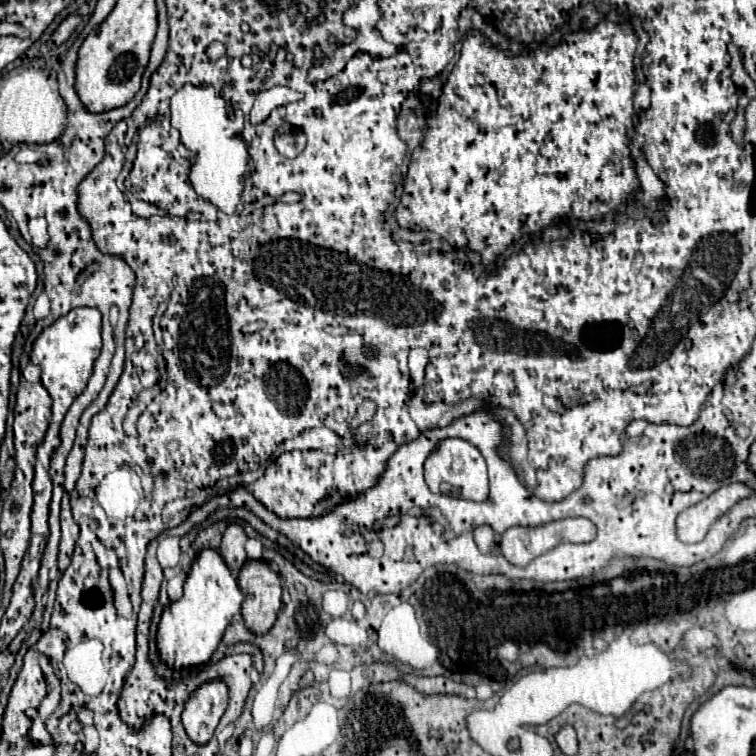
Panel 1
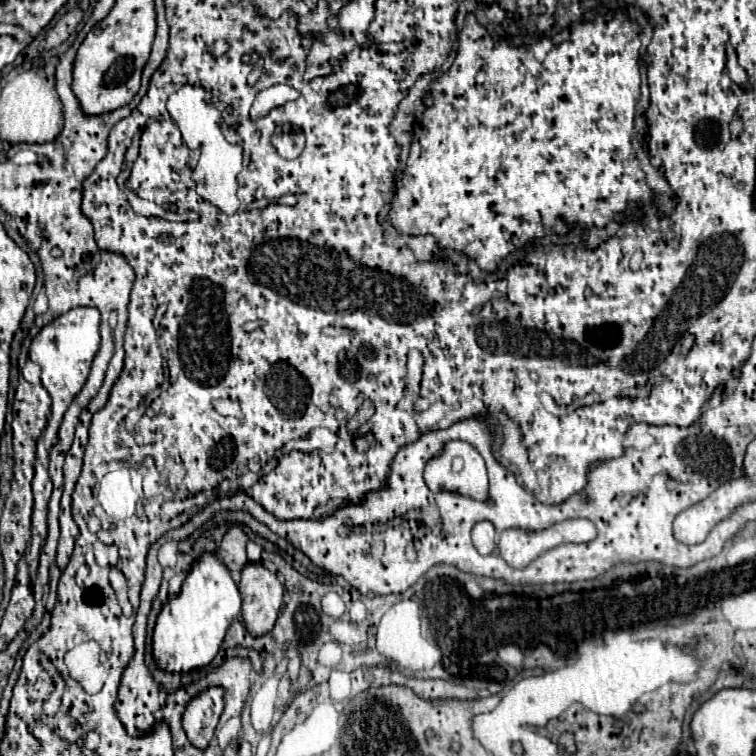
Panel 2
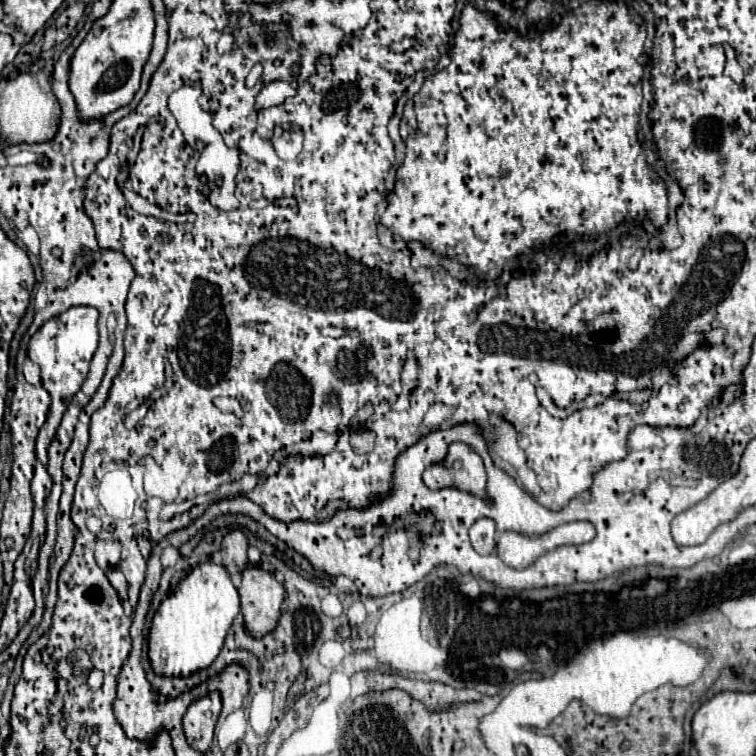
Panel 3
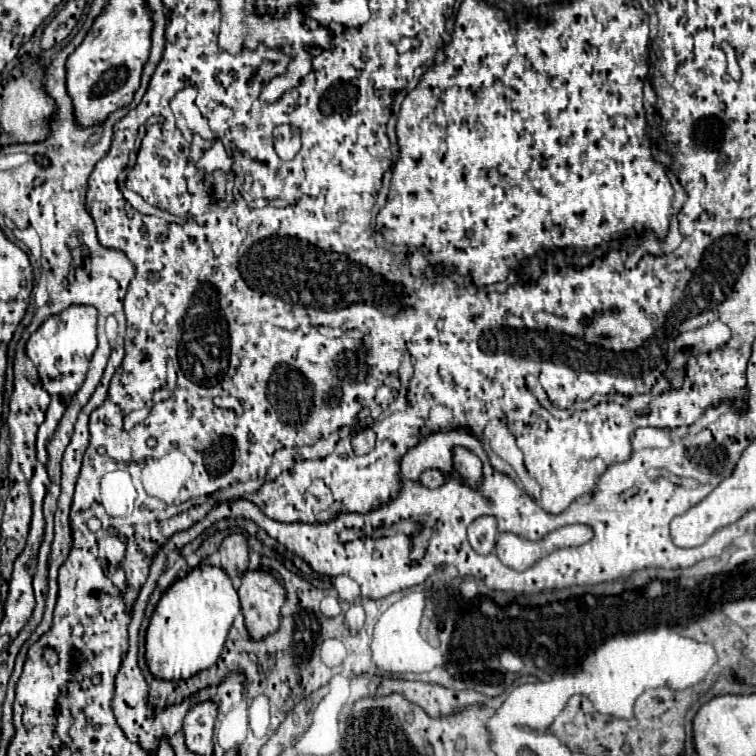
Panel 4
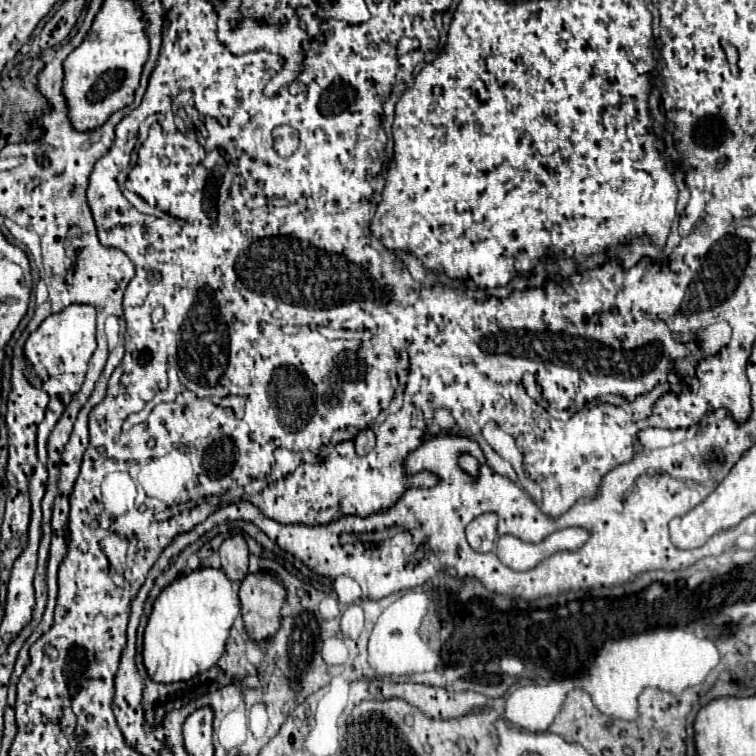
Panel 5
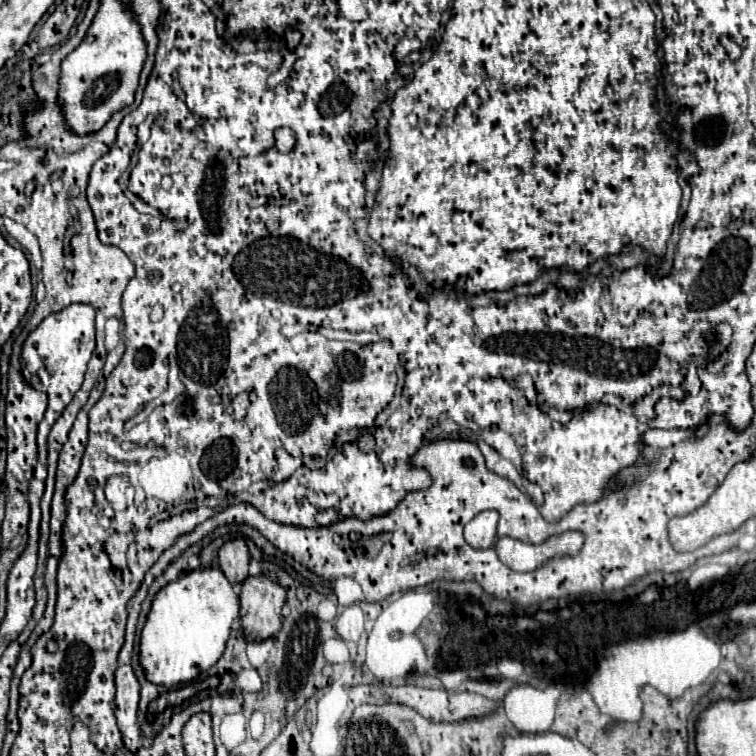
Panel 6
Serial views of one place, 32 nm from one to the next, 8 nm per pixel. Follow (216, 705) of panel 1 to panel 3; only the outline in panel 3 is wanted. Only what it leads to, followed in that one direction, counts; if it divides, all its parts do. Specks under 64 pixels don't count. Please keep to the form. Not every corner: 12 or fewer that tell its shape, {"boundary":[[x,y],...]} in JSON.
{"boundary":[[218,690],[194,700],[184,732],[194,750],[210,748],[222,698]]}

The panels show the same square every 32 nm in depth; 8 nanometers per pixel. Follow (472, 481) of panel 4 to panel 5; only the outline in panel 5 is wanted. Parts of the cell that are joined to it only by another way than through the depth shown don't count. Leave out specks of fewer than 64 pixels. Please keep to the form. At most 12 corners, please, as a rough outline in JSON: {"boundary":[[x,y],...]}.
{"boundary":[[462,452],[458,466],[470,476],[478,476],[478,460]]}

